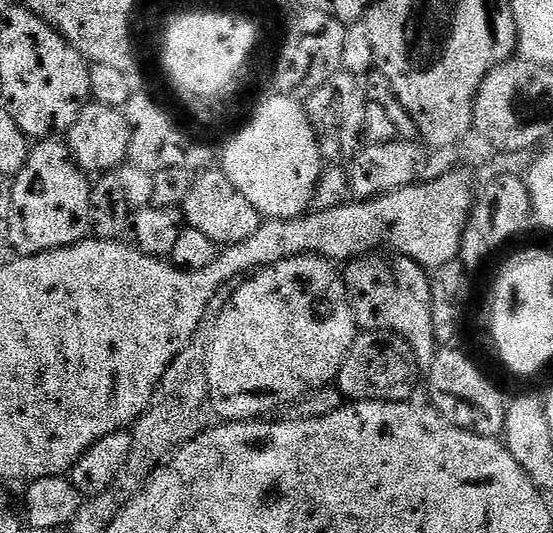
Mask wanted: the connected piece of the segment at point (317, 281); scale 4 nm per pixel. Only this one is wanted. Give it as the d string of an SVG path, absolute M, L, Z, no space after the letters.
M301 254L288 260L280 260L271 266L264 266L260 270L255 270L241 283L242 287L230 298L230 303L218 314L218 319L214 322L214 335L210 338L210 346L206 350L206 367L208 368L208 388L210 389L210 406L219 414L219 419L227 422L244 422L247 420L258 420L269 412L273 406L281 407L283 404L297 402L306 397L311 390L319 390L321 386L329 386L335 381L352 348L356 337L356 323L354 313L350 307L350 301L346 299L346 283L343 275L338 274L325 258L318 257L317 254Z

